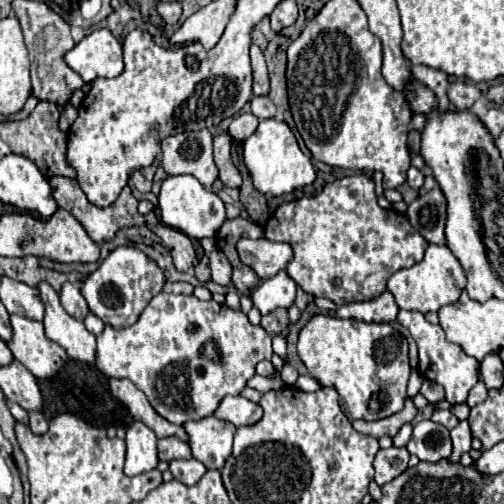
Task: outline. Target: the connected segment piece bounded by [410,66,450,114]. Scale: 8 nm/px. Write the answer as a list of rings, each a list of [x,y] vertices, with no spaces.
[[[410,66],[412,74],[416,80],[420,80],[424,86],[428,86],[440,100],[440,112],[448,112],[450,110],[450,102],[446,96],[446,88],[448,88],[448,76],[440,70],[430,70],[426,66]]]

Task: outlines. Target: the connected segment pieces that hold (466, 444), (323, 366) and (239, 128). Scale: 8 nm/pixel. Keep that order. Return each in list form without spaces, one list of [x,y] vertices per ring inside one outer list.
[[[462,420],[462,422],[458,422],[458,426],[454,426],[452,430],[450,430],[450,436],[452,436],[452,444],[454,444],[454,448],[452,448],[452,456],[448,458],[448,462],[450,464],[456,464],[456,462],[460,462],[460,456],[462,454],[466,454],[466,452],[470,452],[470,444],[472,444],[472,430],[470,430],[470,424],[468,424],[468,420]]]
[[[318,314],[300,330],[298,356],[322,386],[336,388],[342,412],[350,420],[380,420],[404,406],[410,376],[408,342],[388,322],[368,324]]]
[[[240,114],[232,120],[230,128],[228,128],[228,134],[236,140],[236,142],[242,142],[246,140],[248,136],[252,136],[252,132],[258,128],[258,118],[254,114]]]

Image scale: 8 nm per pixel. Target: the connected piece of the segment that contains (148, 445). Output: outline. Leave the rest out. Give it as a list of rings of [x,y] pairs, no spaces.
[[[134,422],[126,428],[126,464],[124,472],[128,476],[136,476],[156,468],[156,434],[142,422]]]

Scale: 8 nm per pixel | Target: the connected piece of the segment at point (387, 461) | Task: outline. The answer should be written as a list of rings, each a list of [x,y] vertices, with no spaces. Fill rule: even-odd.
[[[390,446],[386,450],[380,450],[376,454],[376,460],[374,460],[376,484],[384,486],[386,482],[394,480],[400,472],[404,472],[408,468],[409,457],[410,454],[405,447]]]

